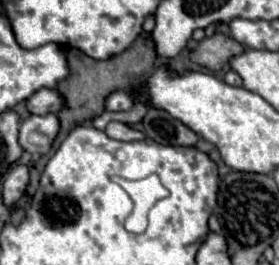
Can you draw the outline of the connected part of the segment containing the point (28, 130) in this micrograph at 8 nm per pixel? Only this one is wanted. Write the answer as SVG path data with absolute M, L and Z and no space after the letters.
M54 113L48 115L30 115L20 125L20 145L28 153L44 155L50 151L50 145L58 133L58 117Z

